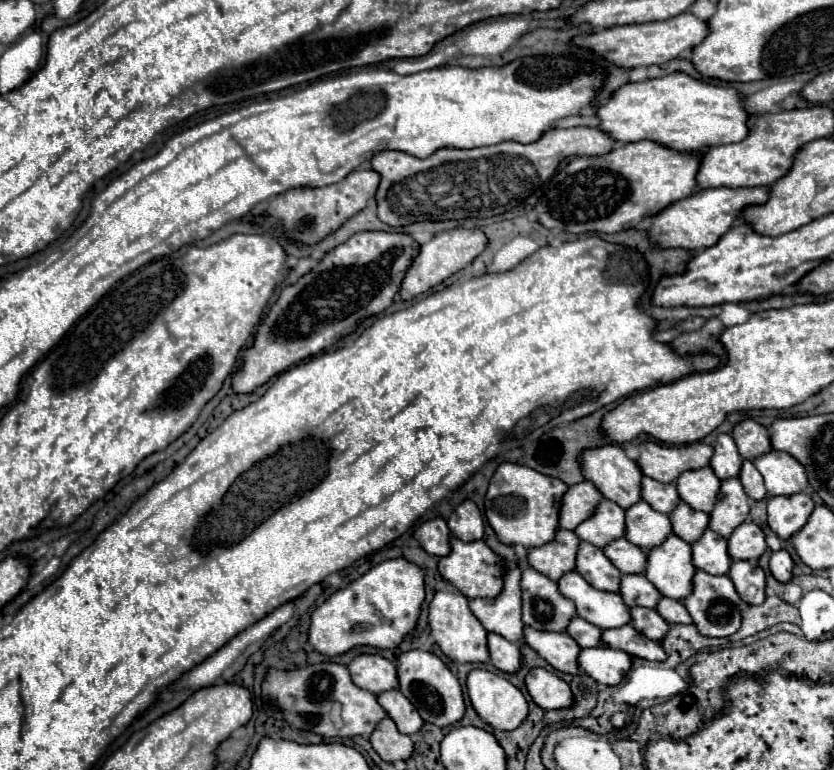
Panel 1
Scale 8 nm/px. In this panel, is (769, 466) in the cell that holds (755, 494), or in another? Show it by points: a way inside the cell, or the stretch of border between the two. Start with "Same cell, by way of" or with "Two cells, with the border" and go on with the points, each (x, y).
Two cells, with the border (753, 461), (754, 466), (756, 466), (756, 468), (760, 471), (760, 474), (762, 474), (762, 476), (764, 477), (766, 490), (768, 491), (768, 497)

